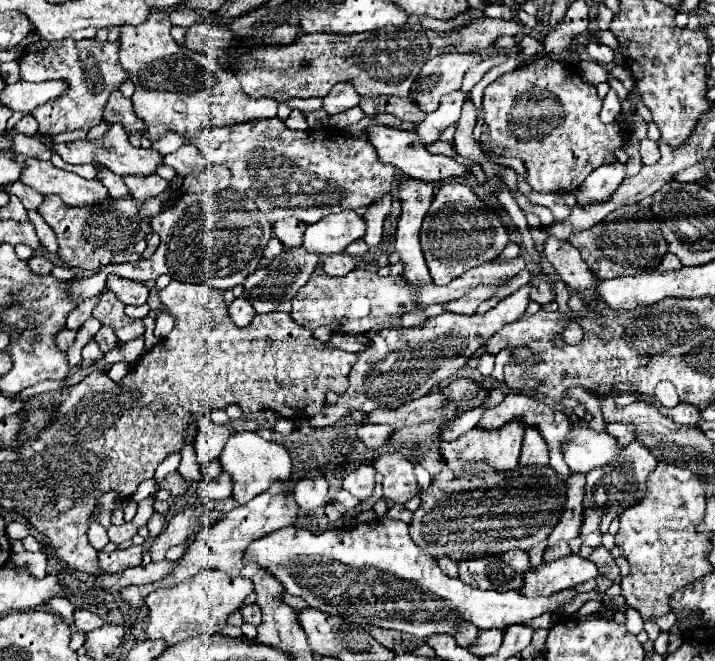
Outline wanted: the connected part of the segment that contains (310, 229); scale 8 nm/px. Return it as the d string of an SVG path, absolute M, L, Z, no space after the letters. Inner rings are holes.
M343 210L321 218L317 224L307 226L303 246L309 252L323 256L343 252L351 242L365 236L365 220L355 210Z

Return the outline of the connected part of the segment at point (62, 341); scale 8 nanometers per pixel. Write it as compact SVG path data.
M63 328L63 330L61 330L61 334L57 334L55 342L57 342L57 346L59 346L61 350L67 350L67 348L73 344L75 336L77 336L77 330L69 330L69 328Z

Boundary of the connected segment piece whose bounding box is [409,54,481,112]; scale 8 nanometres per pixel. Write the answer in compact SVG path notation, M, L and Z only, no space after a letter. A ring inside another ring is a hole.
M439 54L431 58L415 78L409 98L425 112L437 110L439 98L459 90L463 74L479 62L479 54Z

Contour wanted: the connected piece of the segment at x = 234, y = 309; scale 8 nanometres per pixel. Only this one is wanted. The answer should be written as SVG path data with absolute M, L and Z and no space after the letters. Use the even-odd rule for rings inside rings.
M241 296L229 304L229 316L237 326L249 326L249 322L255 316L255 310L253 306L249 306L249 300Z

